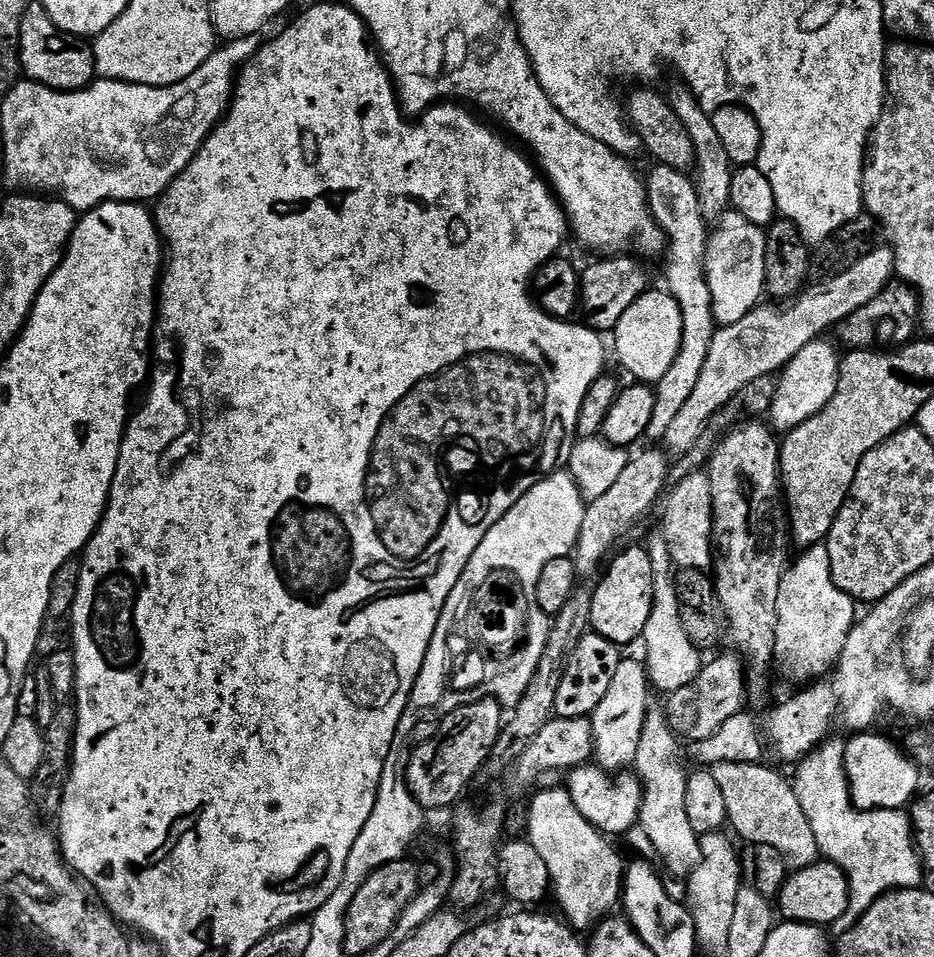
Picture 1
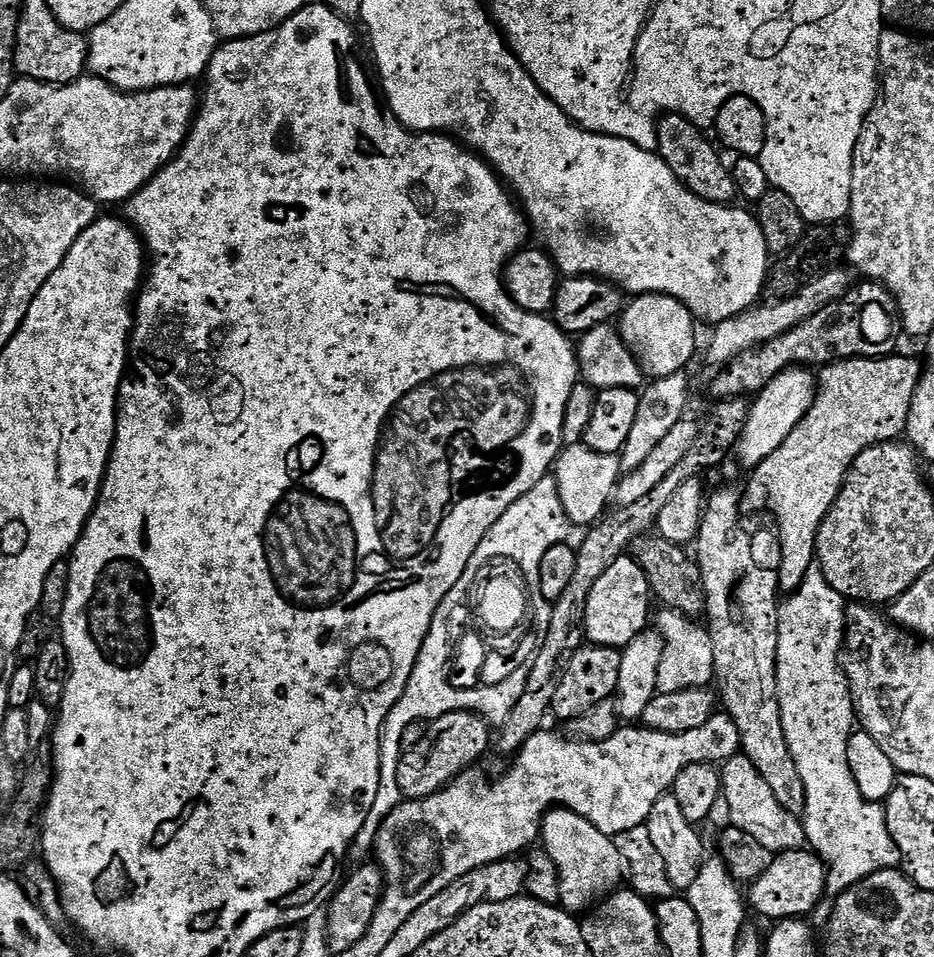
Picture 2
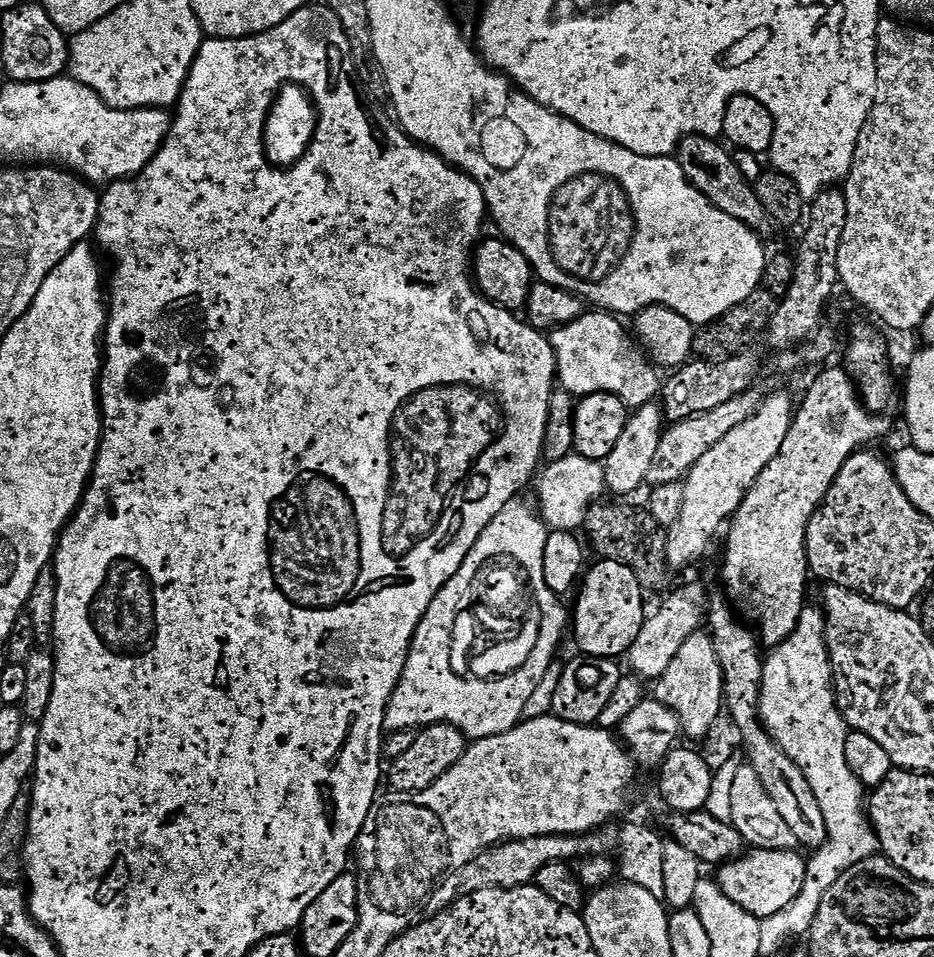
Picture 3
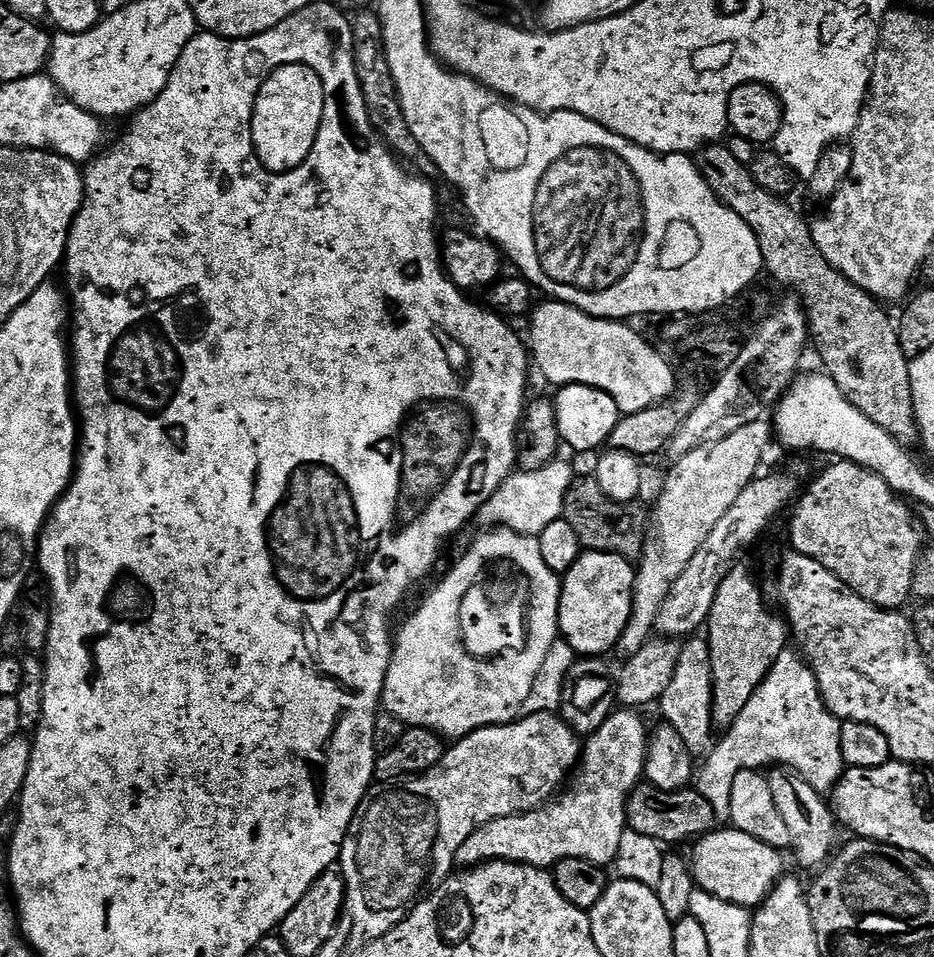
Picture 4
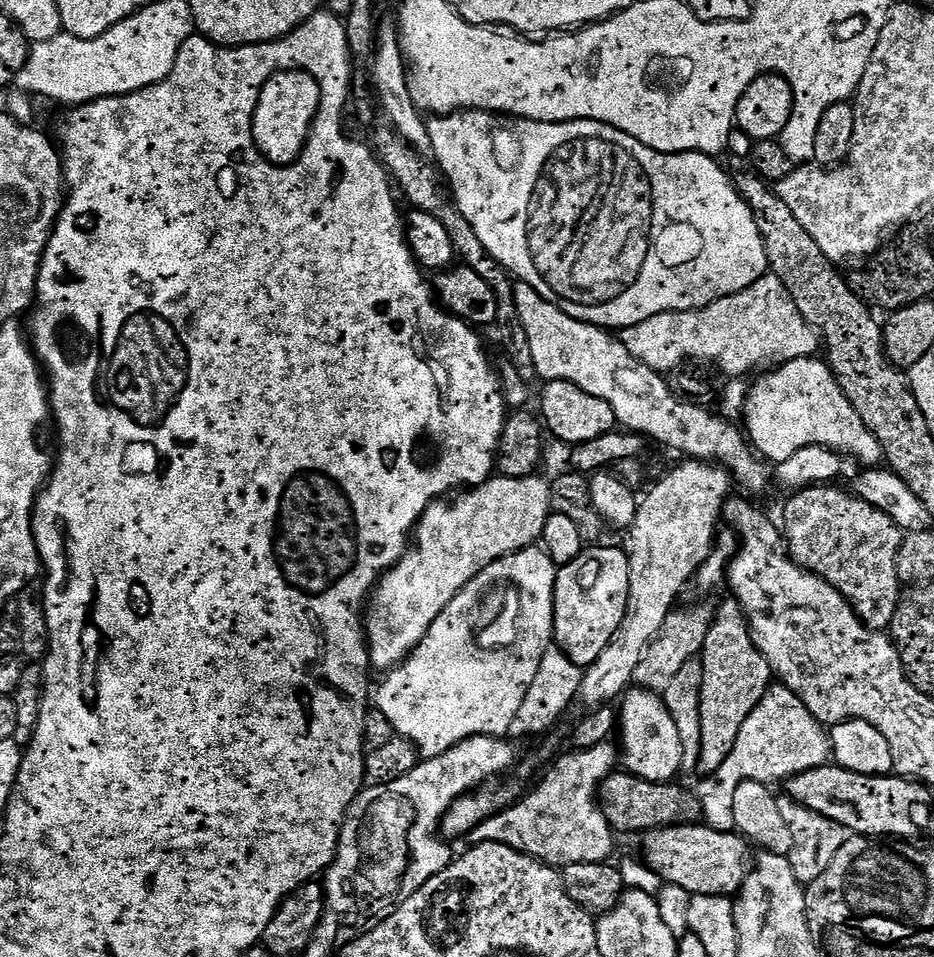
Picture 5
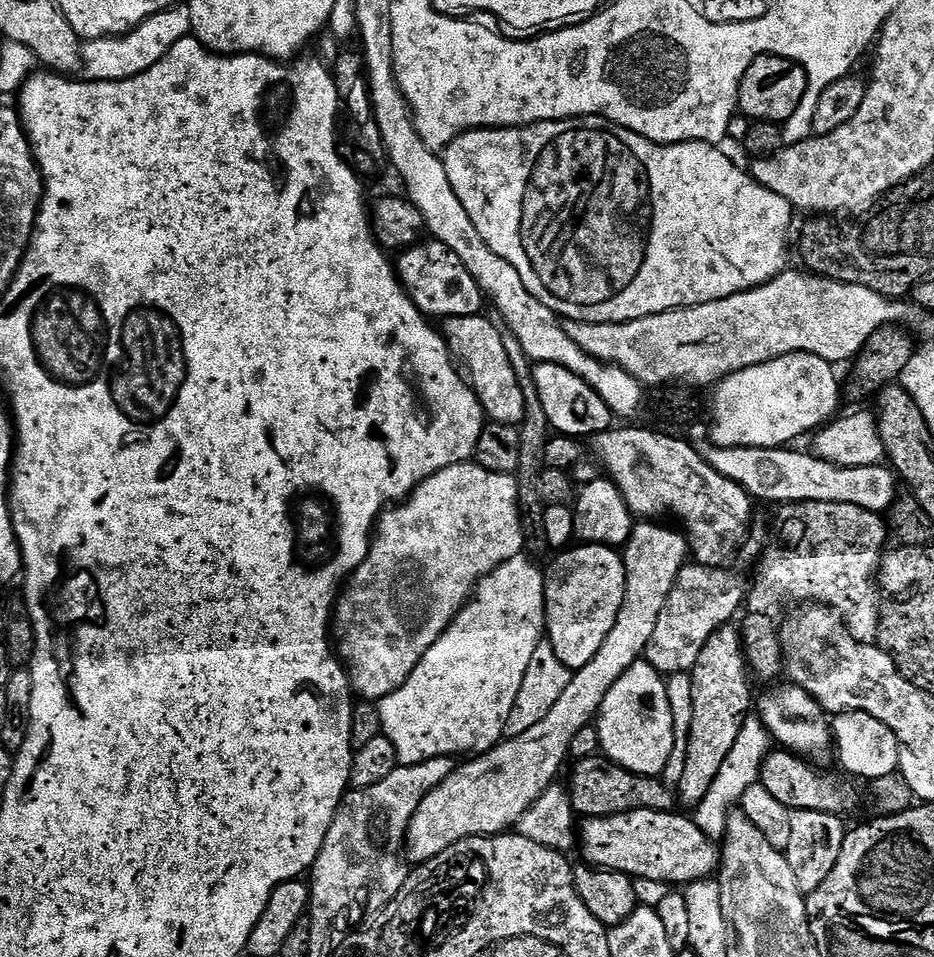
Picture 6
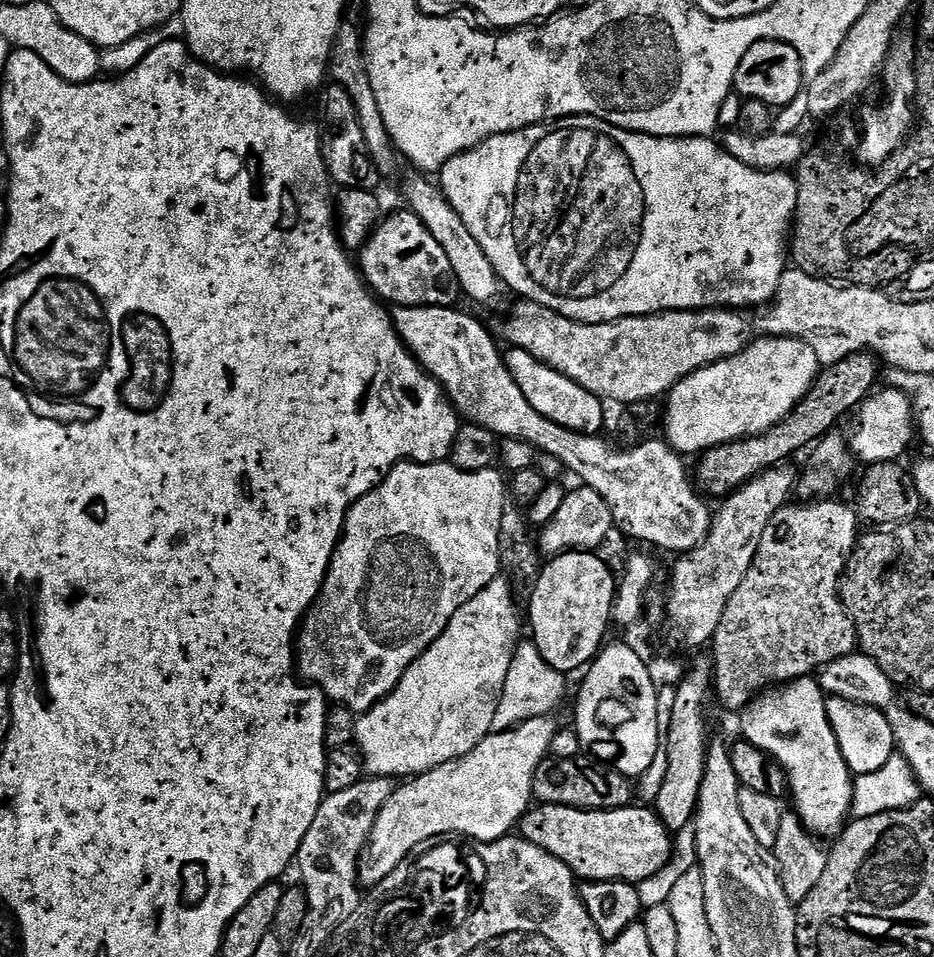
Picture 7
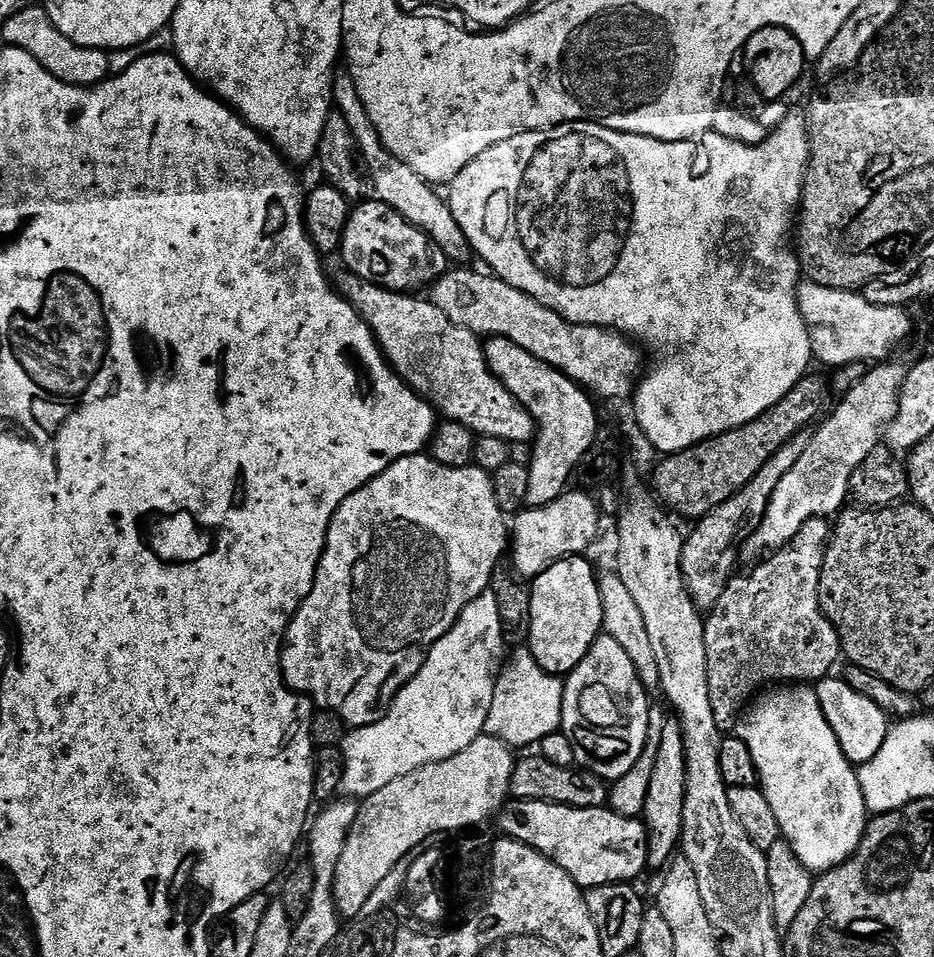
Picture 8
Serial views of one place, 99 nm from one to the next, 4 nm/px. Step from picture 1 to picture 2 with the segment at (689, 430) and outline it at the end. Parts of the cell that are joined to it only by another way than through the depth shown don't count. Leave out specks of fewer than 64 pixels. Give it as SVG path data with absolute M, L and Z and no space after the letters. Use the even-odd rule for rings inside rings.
M847 267L844 268L838 269L837 272L824 272L817 280L809 279L800 292L790 298L767 302L768 304L761 303L749 308L741 316L723 320L715 325L711 329L712 341L708 344L709 362L716 364L715 366L729 364L735 356L741 356L752 348L759 348L760 345L786 334L814 314L818 314L818 310L822 310L826 305L841 300L854 284L853 273Z

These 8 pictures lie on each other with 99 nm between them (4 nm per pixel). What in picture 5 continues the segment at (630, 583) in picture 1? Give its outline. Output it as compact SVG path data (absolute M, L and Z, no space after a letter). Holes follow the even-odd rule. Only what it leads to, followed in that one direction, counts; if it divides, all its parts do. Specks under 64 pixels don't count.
M585 547L570 563L561 564L556 570L554 644L585 670L598 654L602 654L602 650L606 650L606 646L610 646L610 638L614 638L618 626L622 626L630 594L627 551L623 547L604 547Z

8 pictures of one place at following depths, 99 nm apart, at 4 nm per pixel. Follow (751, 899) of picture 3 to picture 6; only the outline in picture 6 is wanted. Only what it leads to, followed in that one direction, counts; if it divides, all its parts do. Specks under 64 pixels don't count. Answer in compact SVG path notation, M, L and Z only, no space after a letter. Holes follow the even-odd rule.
M634 810L623 812L617 816L593 816L585 819L578 828L578 844L584 847L583 859L594 868L605 868L611 872L621 872L637 880L650 879L667 886L687 886L694 880L706 880L717 875L722 859L721 849L717 841L711 840L702 830L693 827L692 845L685 856L680 856L680 832L690 828L684 820L679 820L672 812L655 812L654 810Z

